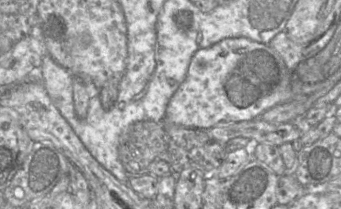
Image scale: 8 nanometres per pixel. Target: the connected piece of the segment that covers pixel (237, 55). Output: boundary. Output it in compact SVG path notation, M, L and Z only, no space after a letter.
M245 37L226 38L194 53L184 81L167 105L164 120L207 130L218 124L261 119L265 111L292 99L288 70L273 48Z

